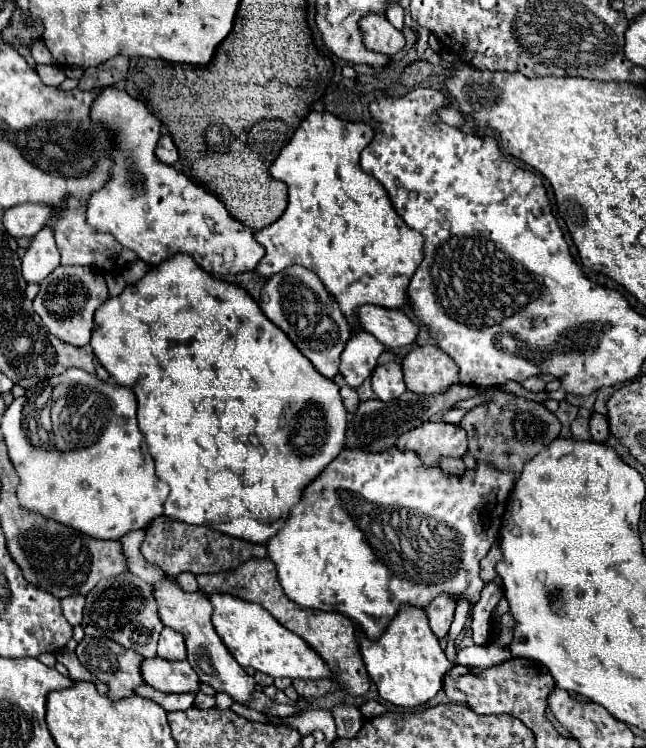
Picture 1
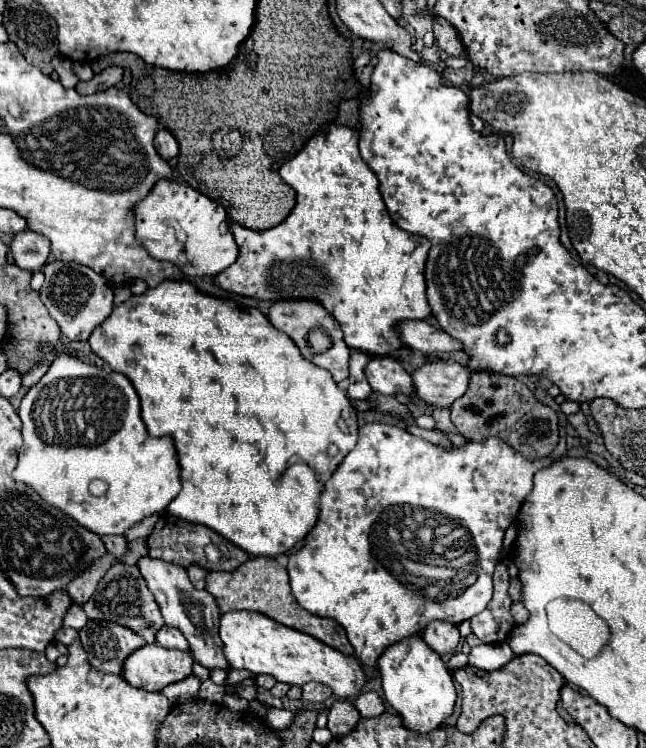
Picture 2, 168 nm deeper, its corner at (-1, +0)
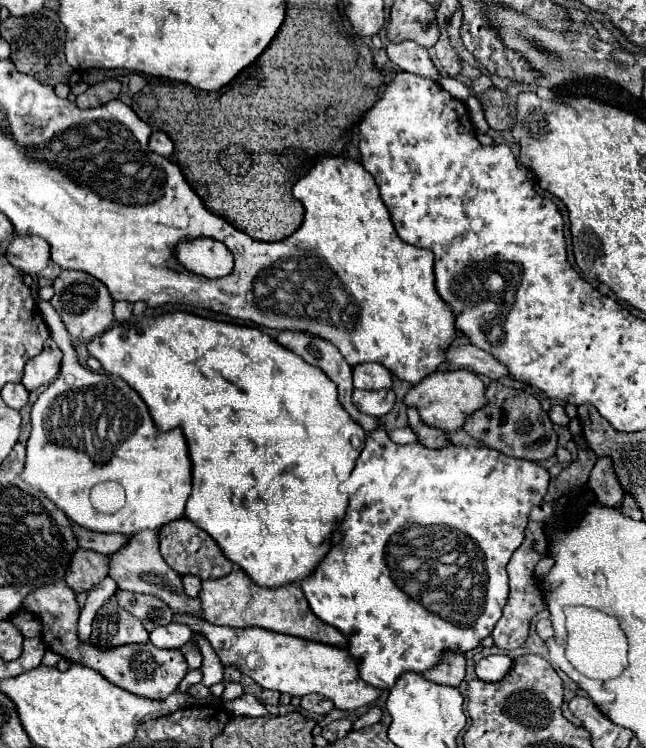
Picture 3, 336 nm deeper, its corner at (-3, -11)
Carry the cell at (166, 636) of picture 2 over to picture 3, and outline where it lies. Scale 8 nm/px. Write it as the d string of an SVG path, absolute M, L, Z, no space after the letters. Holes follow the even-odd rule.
M171 622L167 626L157 626L149 632L149 640L159 648L181 648L193 638L193 630L185 624Z

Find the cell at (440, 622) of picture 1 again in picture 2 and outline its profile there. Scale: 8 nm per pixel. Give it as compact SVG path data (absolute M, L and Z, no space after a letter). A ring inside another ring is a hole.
M439 619L431 621L423 631L423 639L427 641L427 645L441 655L453 653L459 643L459 637L461 635L459 635L457 625L449 623L449 621L439 621Z

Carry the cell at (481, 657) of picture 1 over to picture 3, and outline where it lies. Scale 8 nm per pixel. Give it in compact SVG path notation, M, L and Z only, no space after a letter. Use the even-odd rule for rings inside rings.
M501 654L501 656L487 656L483 660L479 660L477 664L477 678L481 678L483 682L497 682L499 678L503 678L509 668L513 664L513 658Z

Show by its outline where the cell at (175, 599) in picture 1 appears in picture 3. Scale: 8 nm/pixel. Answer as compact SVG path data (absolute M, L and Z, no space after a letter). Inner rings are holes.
M145 530L145 532L137 532L131 536L129 544L119 548L117 552L109 554L109 572L107 576L111 576L119 590L135 590L141 594L153 594L159 596L163 602L171 604L173 612L191 612L195 616L201 618L201 608L199 608L199 600L195 598L187 598L181 586L181 576L167 566L167 562L161 558L159 554L159 536L155 530Z

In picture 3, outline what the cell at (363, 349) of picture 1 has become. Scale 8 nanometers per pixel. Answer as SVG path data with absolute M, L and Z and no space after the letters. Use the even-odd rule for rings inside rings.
M353 390L353 404L369 416L385 416L395 404L393 390Z

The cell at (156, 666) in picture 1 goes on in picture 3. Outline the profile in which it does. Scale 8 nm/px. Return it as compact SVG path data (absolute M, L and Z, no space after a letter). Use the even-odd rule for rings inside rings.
M55 580L51 584L39 586L35 592L31 592L23 600L23 610L35 614L43 628L41 628L41 640L49 650L55 654L67 658L69 662L77 662L83 666L89 666L103 674L111 684L121 686L123 690L151 698L151 700L163 700L171 692L177 690L179 682L185 678L189 666L185 662L185 656L181 650L163 650L155 648L151 642L145 644L123 644L115 648L101 648L93 642L81 642L77 636L77 620L79 620L79 604L75 600L75 592L67 586L65 580Z

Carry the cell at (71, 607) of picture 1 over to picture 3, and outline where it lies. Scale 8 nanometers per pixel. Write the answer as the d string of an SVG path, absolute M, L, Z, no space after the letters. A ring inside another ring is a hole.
M77 548L71 556L69 570L65 572L67 584L75 592L89 592L99 580L107 576L107 558L103 554Z

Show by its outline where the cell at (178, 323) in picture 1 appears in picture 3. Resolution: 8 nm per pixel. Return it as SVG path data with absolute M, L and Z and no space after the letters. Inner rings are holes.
M169 312L163 316L155 316L155 318L145 318L139 326L115 326L115 328L95 336L87 344L87 350L91 356L95 356L101 362L101 366L109 374L123 378L133 390L137 390L137 394L149 406L149 412L161 432L167 432L173 428L183 430L187 444L189 444L191 462L193 462L193 492L185 506L185 516L189 520L195 520L195 524L199 524L219 544L221 552L233 564L241 566L255 584L267 586L267 588L279 588L285 584L301 582L321 564L321 560L331 550L333 530L343 520L345 510L347 510L349 498L339 492L339 484L349 478L349 474L365 446L365 432L343 410L343 406L337 400L335 384L331 384L331 380L327 380L327 376L323 376L323 372L319 368L307 364L295 352L287 352L287 348L283 348L281 344L271 340L259 328L207 320L207 318L189 314L189 312Z

